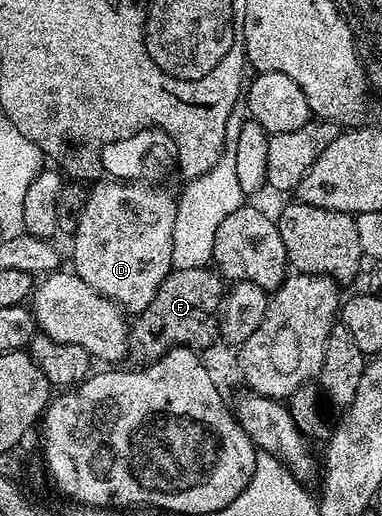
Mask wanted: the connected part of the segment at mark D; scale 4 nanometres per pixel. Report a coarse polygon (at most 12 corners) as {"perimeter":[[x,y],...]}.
{"perimeter":[[88,190],[74,272],[141,314],[172,269],[176,198]]}

